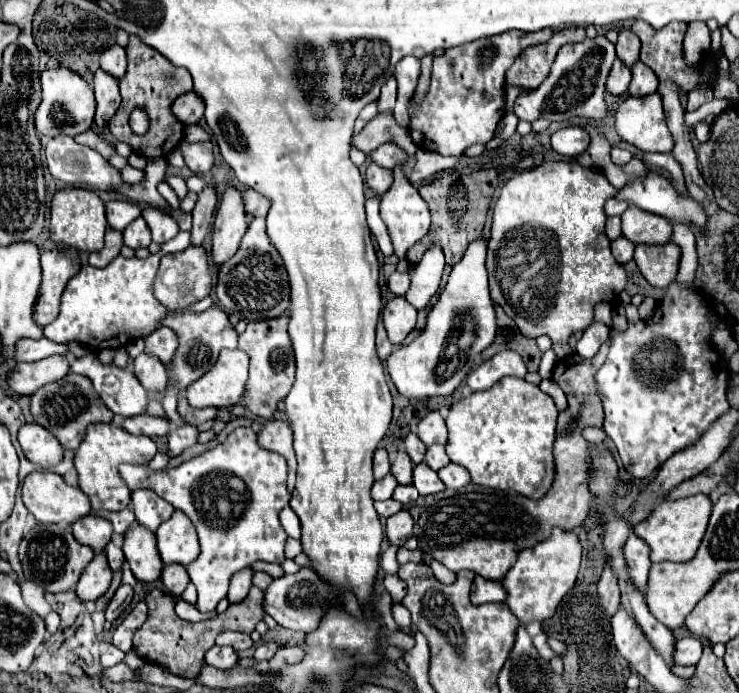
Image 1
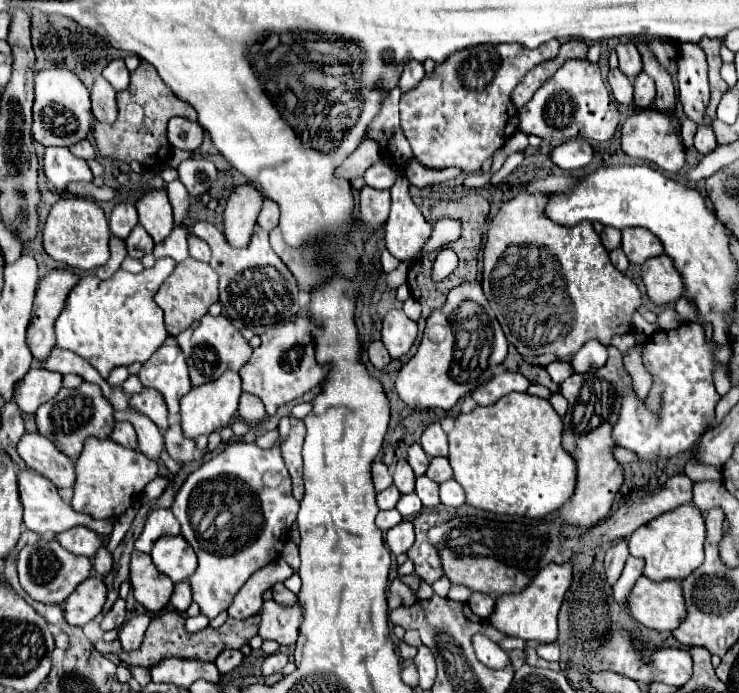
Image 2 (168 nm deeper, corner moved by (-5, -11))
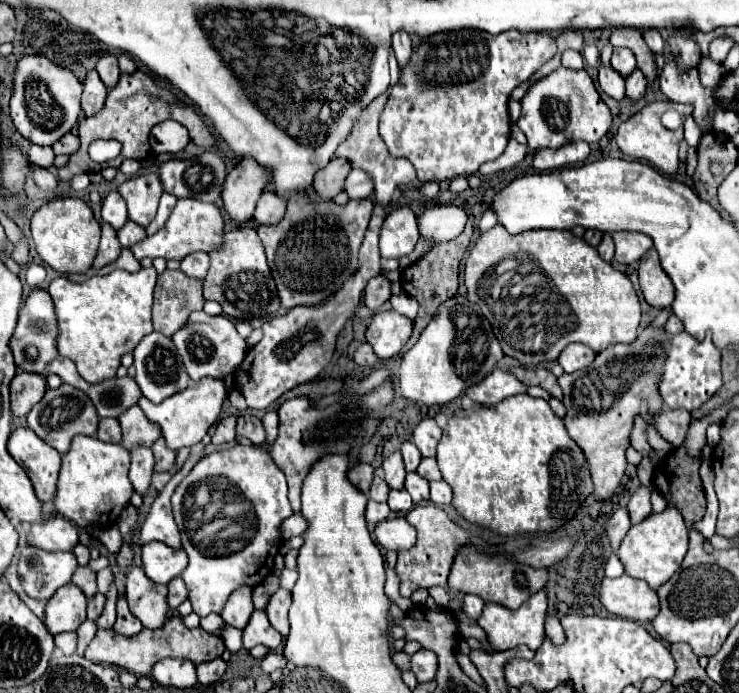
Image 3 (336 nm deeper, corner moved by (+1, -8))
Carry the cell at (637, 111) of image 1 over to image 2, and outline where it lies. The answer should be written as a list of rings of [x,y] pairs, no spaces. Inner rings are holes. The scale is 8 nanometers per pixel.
[[[641,109],[629,119],[625,119],[621,129],[621,147],[633,159],[643,159],[655,163],[659,169],[677,173],[685,165],[685,147],[679,141],[679,123],[671,115],[655,109]]]

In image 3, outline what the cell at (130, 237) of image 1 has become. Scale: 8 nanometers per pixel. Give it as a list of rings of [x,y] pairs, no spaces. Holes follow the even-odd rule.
[[[127,220],[125,226],[117,232],[117,238],[119,238],[121,246],[125,246],[125,248],[133,248],[133,244],[145,240],[145,236],[147,236],[145,228],[139,226],[139,224],[135,224],[133,220]]]

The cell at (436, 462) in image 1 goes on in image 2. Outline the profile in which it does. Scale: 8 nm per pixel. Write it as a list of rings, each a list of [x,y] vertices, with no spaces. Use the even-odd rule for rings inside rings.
[[[433,457],[425,475],[429,479],[433,479],[435,483],[445,483],[445,481],[449,481],[453,477],[451,475],[451,467],[449,467],[449,461],[445,457]]]

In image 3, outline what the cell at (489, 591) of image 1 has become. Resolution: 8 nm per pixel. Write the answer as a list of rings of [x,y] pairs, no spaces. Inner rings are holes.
[[[473,594],[463,596],[463,612],[467,612],[473,620],[477,620],[481,616],[483,606],[485,606],[485,602],[479,596],[473,596]]]

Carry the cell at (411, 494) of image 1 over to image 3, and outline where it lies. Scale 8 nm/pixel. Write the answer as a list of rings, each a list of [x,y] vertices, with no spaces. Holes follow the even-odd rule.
[[[391,490],[387,504],[397,514],[405,514],[405,512],[409,512],[413,508],[413,500],[411,500],[407,490]]]

